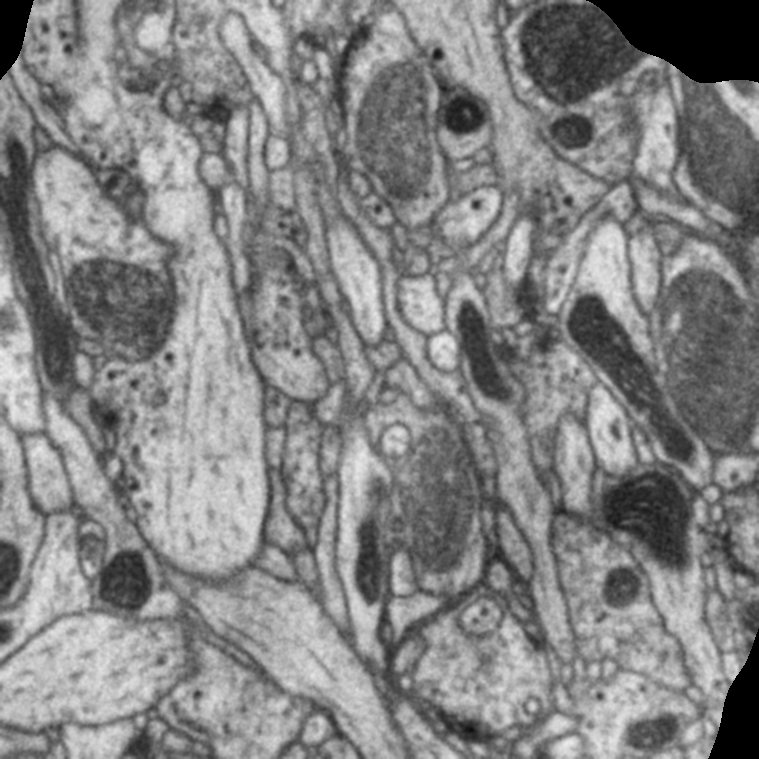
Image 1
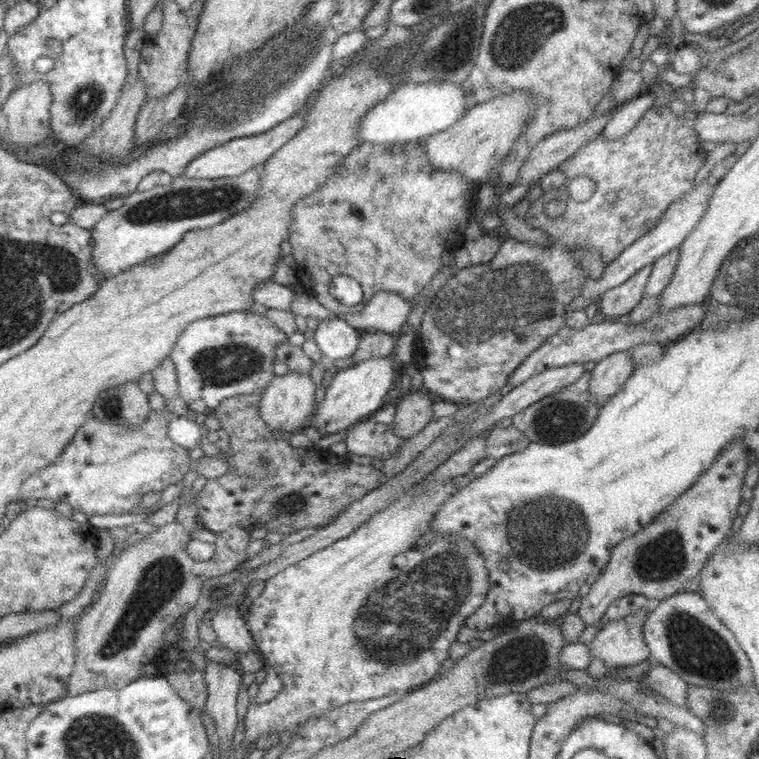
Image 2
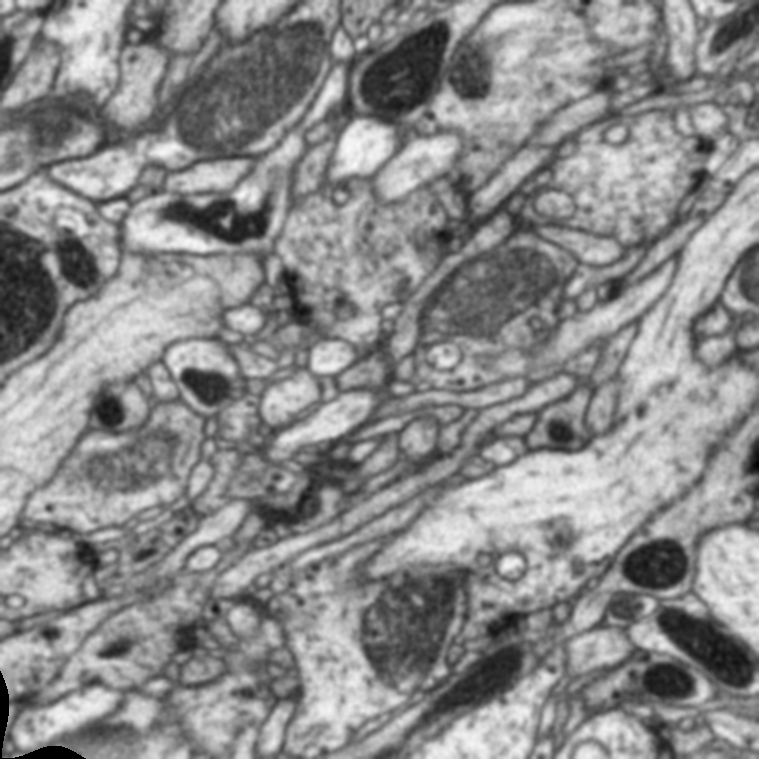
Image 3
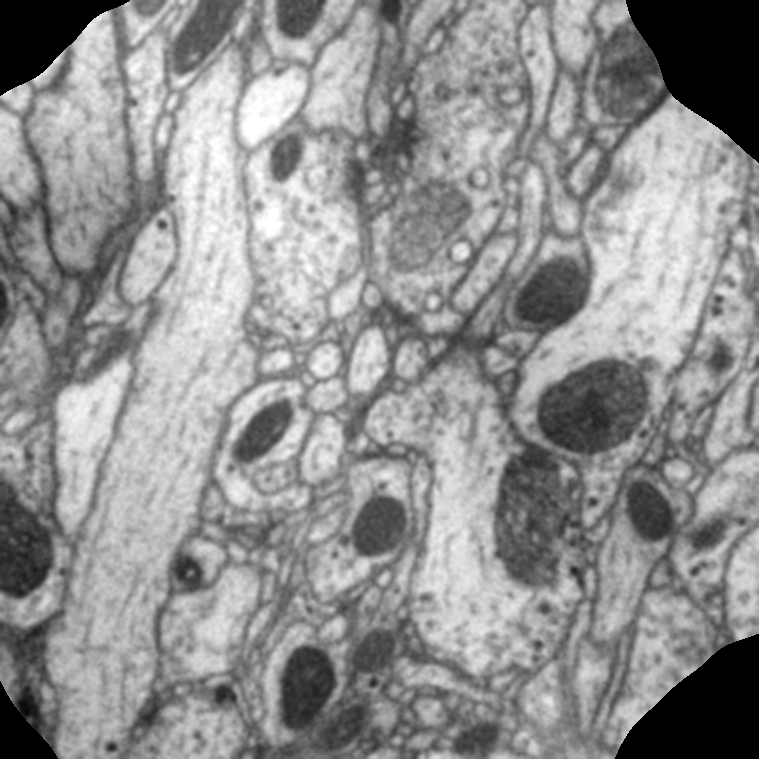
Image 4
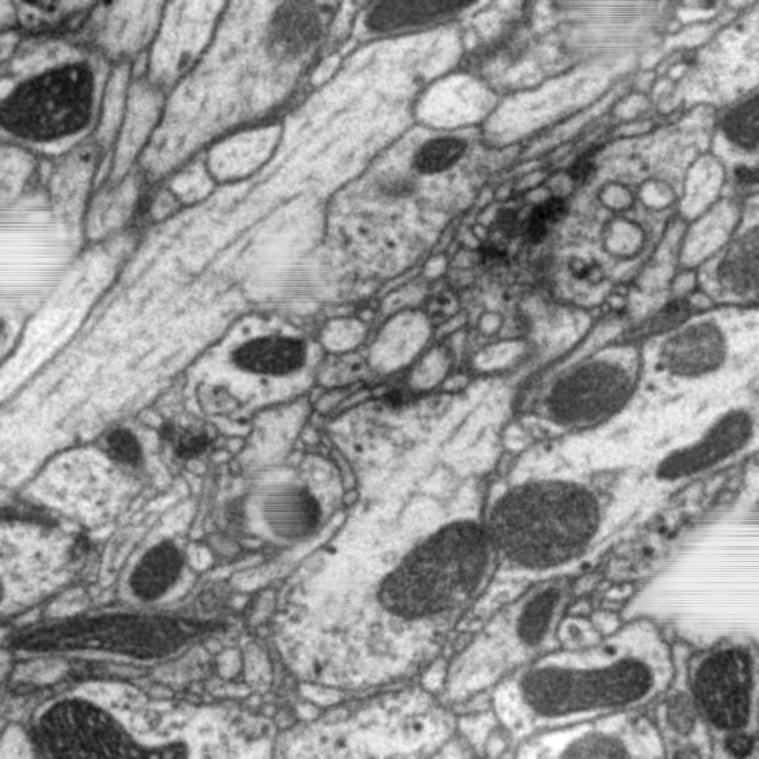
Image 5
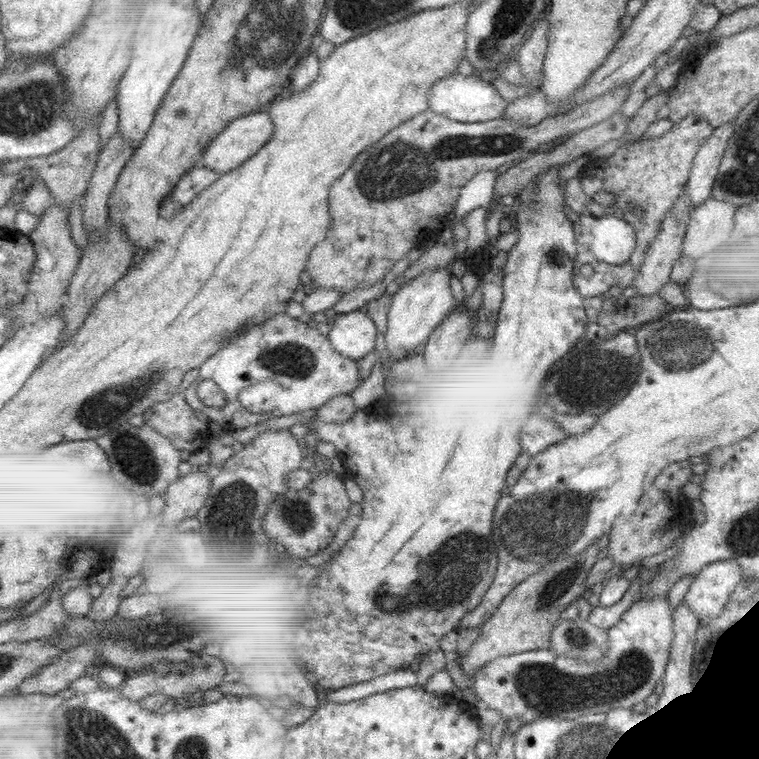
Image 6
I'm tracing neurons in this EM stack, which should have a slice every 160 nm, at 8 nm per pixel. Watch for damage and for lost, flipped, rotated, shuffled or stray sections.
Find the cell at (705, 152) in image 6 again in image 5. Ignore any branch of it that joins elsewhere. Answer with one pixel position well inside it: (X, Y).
(705, 183)

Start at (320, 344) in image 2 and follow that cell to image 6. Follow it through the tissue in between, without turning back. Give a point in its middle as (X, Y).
(355, 334)

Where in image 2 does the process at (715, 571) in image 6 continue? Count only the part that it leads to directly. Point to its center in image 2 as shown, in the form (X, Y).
(682, 634)

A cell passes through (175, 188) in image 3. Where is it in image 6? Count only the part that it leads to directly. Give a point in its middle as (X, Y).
(247, 137)

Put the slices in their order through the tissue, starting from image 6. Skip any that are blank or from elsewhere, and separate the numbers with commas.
6, 5, 4, 2, 3, 1

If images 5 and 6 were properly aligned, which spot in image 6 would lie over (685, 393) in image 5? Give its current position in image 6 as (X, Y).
(676, 386)

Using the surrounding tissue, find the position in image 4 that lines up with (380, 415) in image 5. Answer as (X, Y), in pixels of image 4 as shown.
(397, 400)

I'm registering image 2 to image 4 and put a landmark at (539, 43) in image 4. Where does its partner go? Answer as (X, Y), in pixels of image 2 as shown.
(700, 188)

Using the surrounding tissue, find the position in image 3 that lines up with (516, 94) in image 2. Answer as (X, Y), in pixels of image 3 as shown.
(483, 111)

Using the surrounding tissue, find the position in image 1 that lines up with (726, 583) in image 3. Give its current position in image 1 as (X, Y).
(87, 653)

